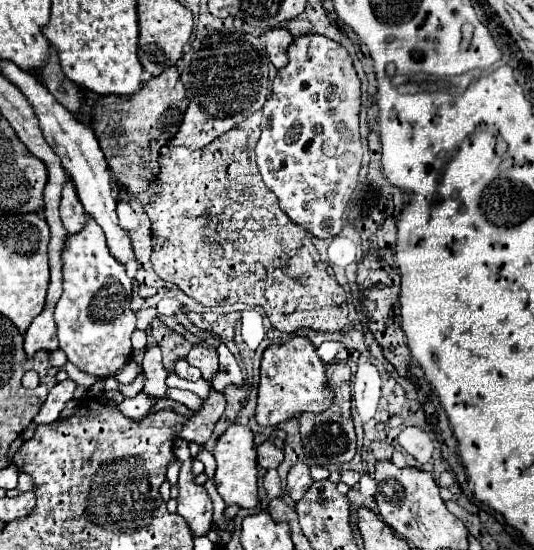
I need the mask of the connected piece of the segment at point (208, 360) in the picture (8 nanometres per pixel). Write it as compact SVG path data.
M195 346L191 348L187 360L197 366L199 370L203 370L203 378L207 382L213 380L215 372L219 370L219 362L217 362L217 350L215 348L209 348L209 346Z

